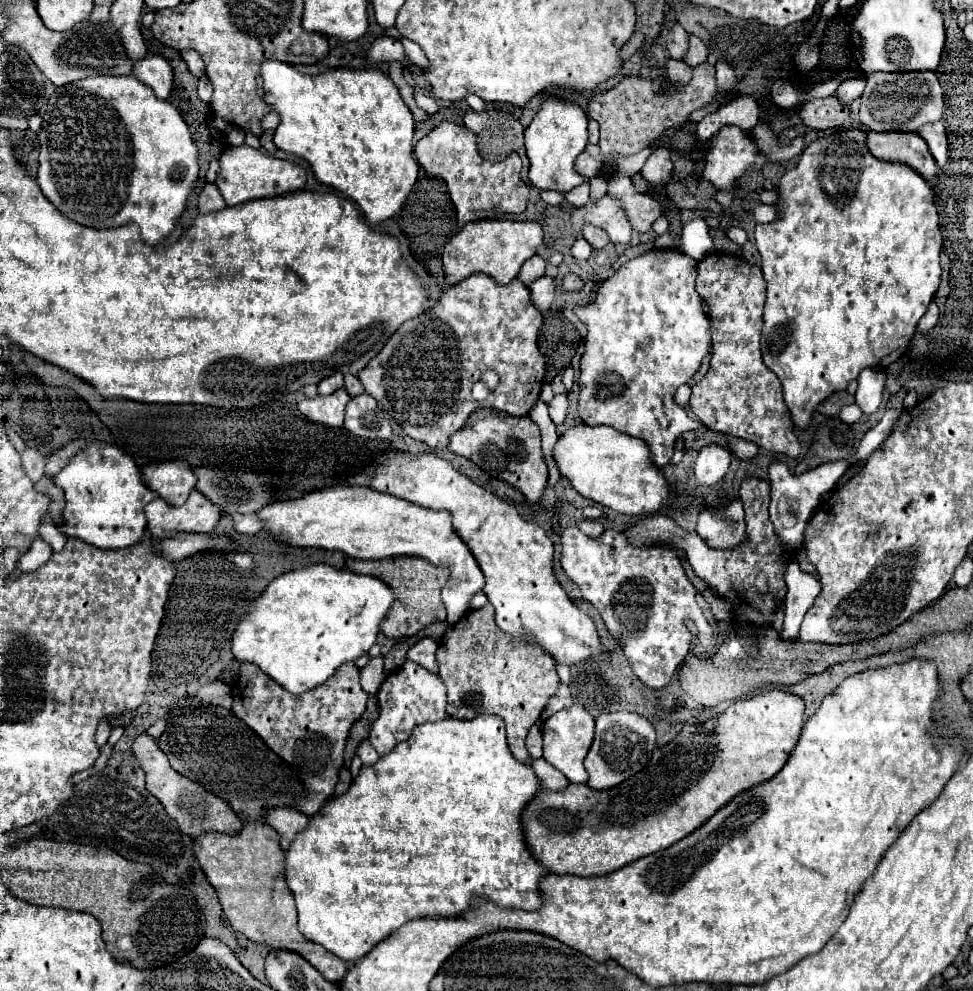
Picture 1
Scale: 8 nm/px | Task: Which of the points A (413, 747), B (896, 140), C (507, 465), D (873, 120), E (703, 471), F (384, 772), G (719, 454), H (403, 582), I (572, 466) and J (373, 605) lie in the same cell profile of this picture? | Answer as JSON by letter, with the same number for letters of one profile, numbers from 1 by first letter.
{"A":1,"B":2,"C":3,"D":4,"E":5,"F":1,"G":5,"H":6,"I":7,"J":8}

